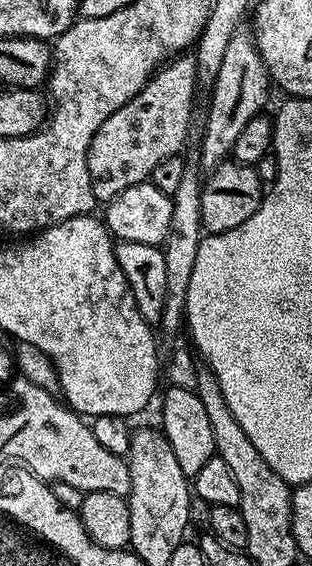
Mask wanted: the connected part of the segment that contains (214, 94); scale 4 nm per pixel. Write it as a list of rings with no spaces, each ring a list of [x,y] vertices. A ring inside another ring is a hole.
[[[246,26],[238,28],[236,34],[232,34],[232,42],[228,42],[226,47],[220,74],[216,74],[209,89],[210,109],[206,112],[206,125],[202,128],[202,150],[197,161],[203,169],[213,170],[227,163],[236,146],[236,137],[243,132],[244,126],[248,126],[248,122],[252,122],[252,118],[265,109],[262,107],[270,96],[270,88],[272,81],[258,47],[254,45],[253,31]]]

